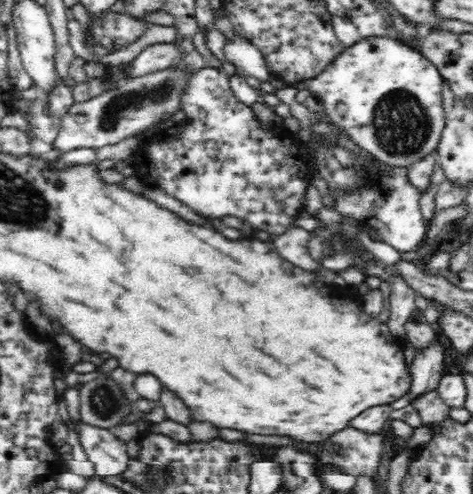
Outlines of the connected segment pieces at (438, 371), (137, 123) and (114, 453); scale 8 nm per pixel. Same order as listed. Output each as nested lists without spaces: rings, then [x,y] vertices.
[[[440,341],[434,342],[424,352],[415,352],[410,366],[410,402],[426,392],[437,390],[440,376],[446,373],[445,359],[445,348]]]
[[[180,66],[170,67],[136,78],[128,77],[115,86],[102,91],[98,96],[75,102],[61,116],[61,128],[52,140],[52,148],[61,152],[76,148],[101,148],[116,144],[128,136],[134,136],[164,120],[164,115],[172,114],[183,106],[182,97],[196,70]]]
[[[81,419],[72,421],[88,460],[94,463],[96,475],[116,477],[125,472],[129,456],[124,441],[116,438],[108,428],[92,426]]]

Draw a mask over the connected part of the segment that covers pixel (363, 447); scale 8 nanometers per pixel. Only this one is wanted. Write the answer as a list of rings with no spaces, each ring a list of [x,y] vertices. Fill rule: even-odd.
[[[348,426],[322,440],[318,462],[338,466],[342,473],[372,477],[377,474],[385,450],[386,436]]]

